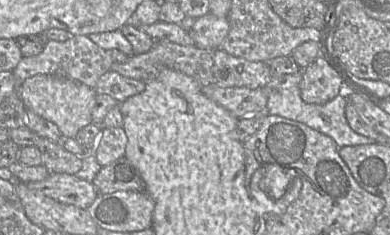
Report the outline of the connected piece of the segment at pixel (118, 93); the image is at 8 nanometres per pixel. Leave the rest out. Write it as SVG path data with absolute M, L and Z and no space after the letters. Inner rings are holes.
M110 70L100 77L94 90L97 94L107 94L121 103L131 96L142 93L145 88L146 82Z

